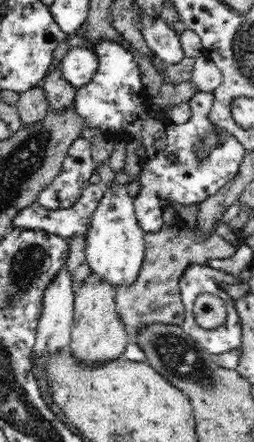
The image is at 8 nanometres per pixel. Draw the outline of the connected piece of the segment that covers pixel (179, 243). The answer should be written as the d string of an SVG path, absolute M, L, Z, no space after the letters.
M163 224L159 231L145 234L145 255L137 279L131 285L119 285L115 288L118 315L133 339L137 338L139 329L143 329L145 325L159 323L181 326L185 320L185 311L179 278L184 274L184 269L193 264L205 266L208 259L226 260L238 249L215 232L197 236L182 224L175 226L178 227L176 231L173 226Z

